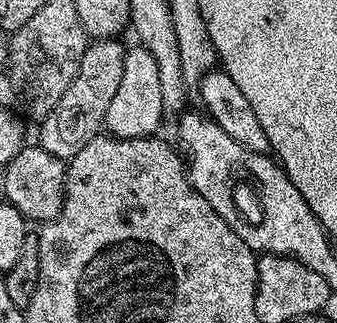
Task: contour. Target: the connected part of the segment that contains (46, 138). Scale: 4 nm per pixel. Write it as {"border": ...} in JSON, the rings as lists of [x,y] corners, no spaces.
{"border":[[[100,38],[91,41],[84,52],[84,60],[80,60],[80,72],[76,72],[76,80],[72,80],[72,84],[68,84],[68,92],[60,96],[60,104],[56,104],[56,108],[52,108],[52,112],[48,112],[48,116],[41,119],[42,131],[39,132],[37,141],[56,157],[68,160],[76,156],[76,152],[80,152],[80,148],[84,148],[88,140],[103,133],[108,104],[112,104],[112,96],[116,96],[116,88],[120,88],[120,76],[124,76],[124,56],[127,47],[121,46],[120,43],[118,38]]]}

